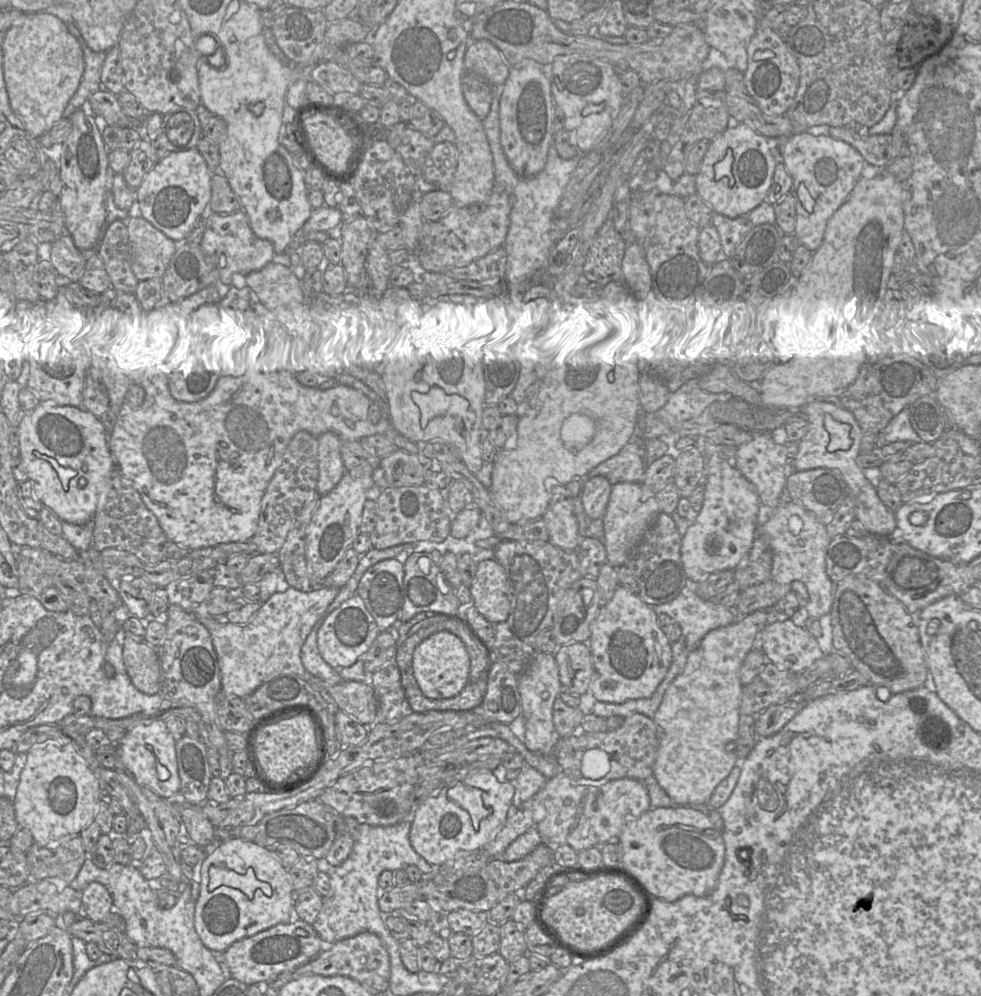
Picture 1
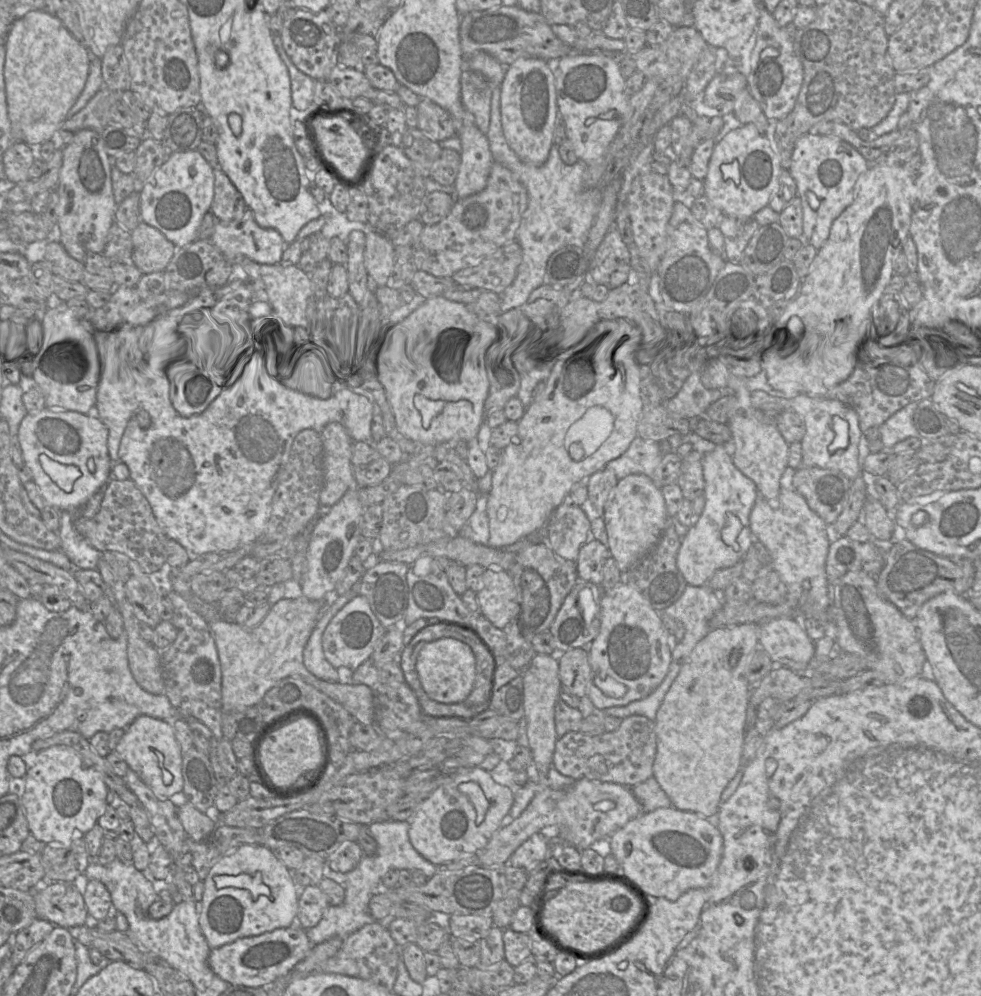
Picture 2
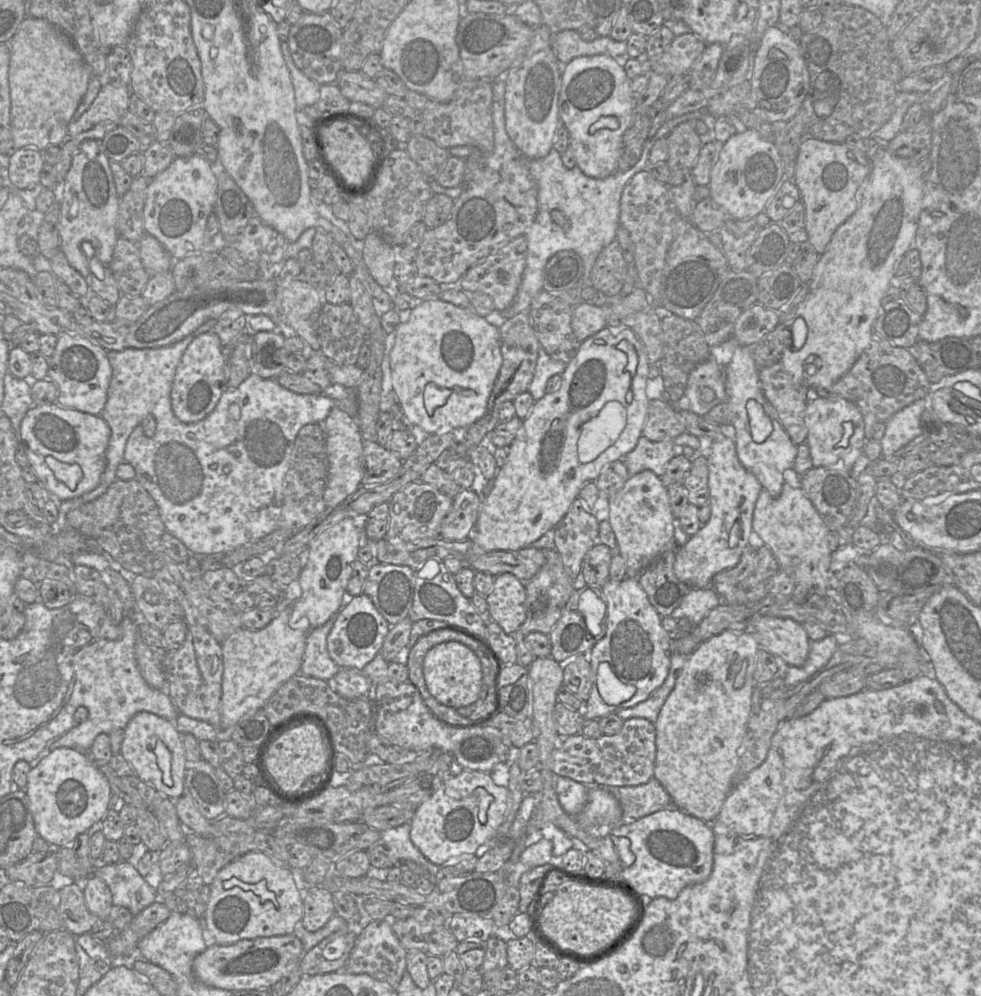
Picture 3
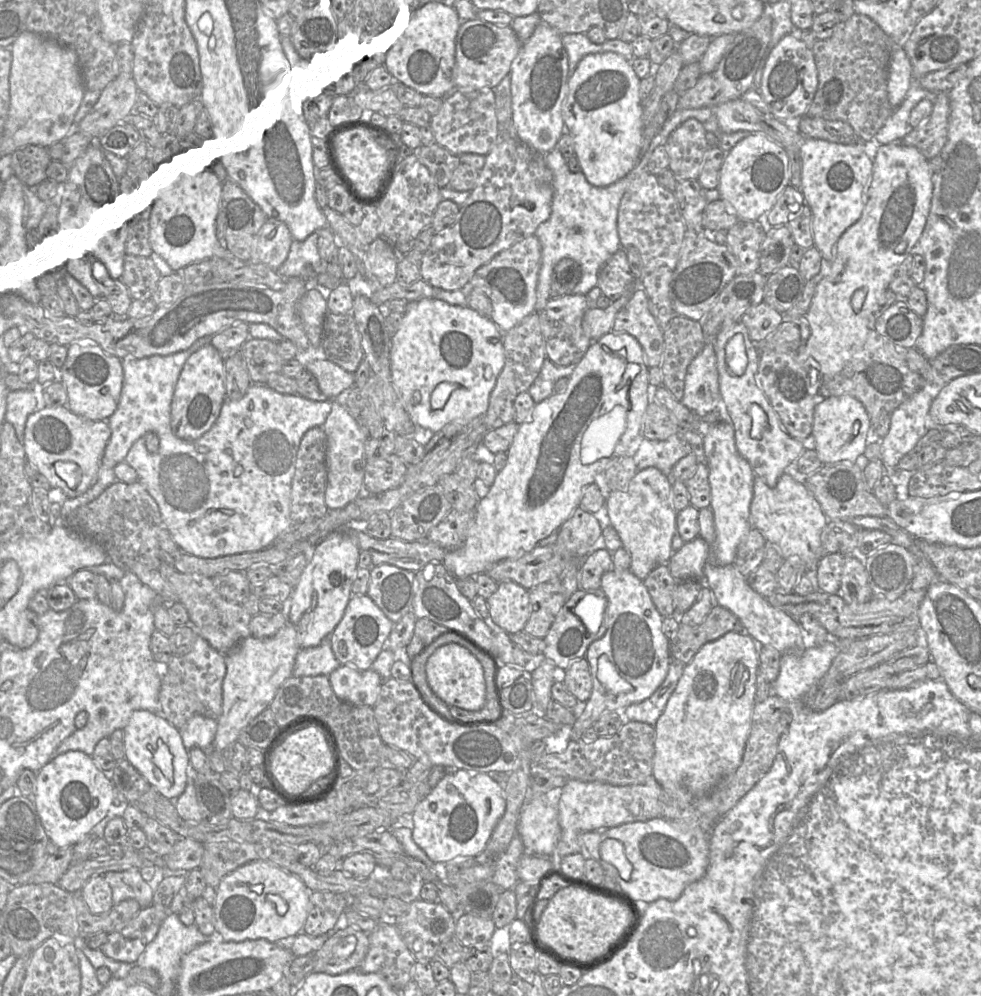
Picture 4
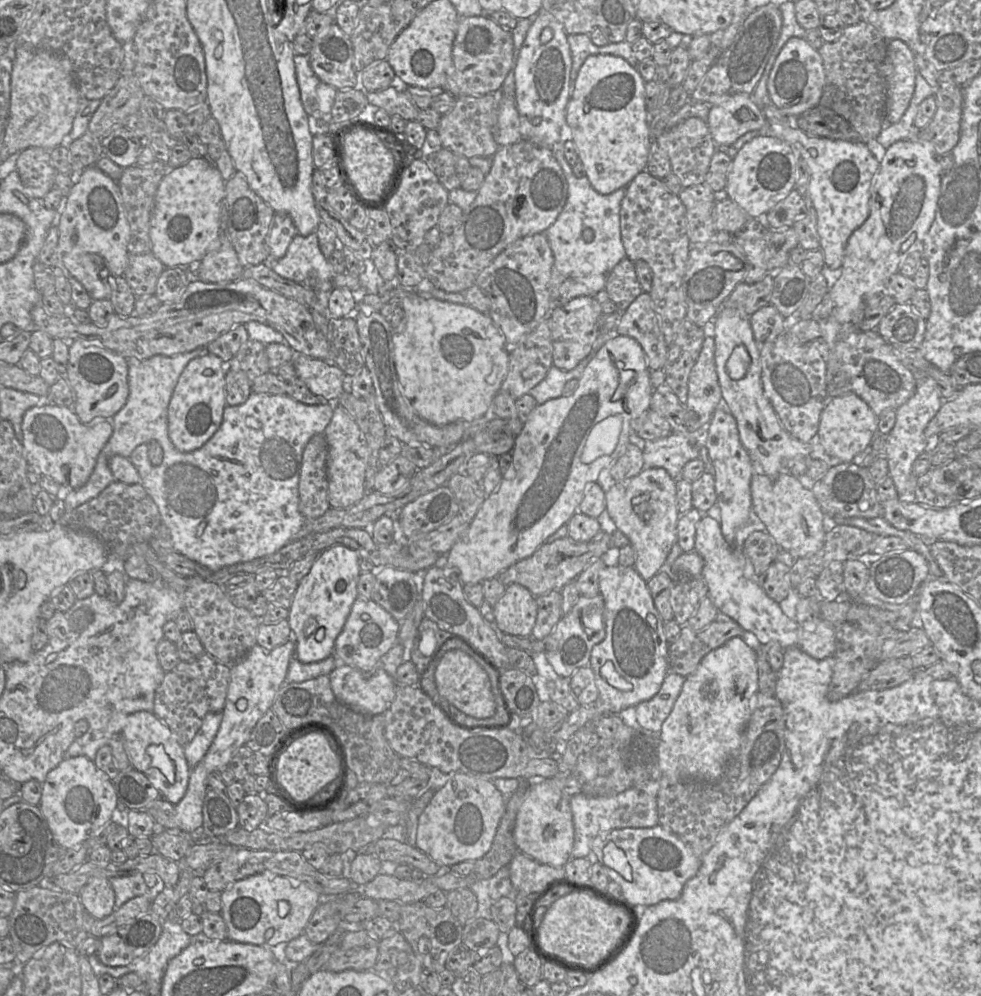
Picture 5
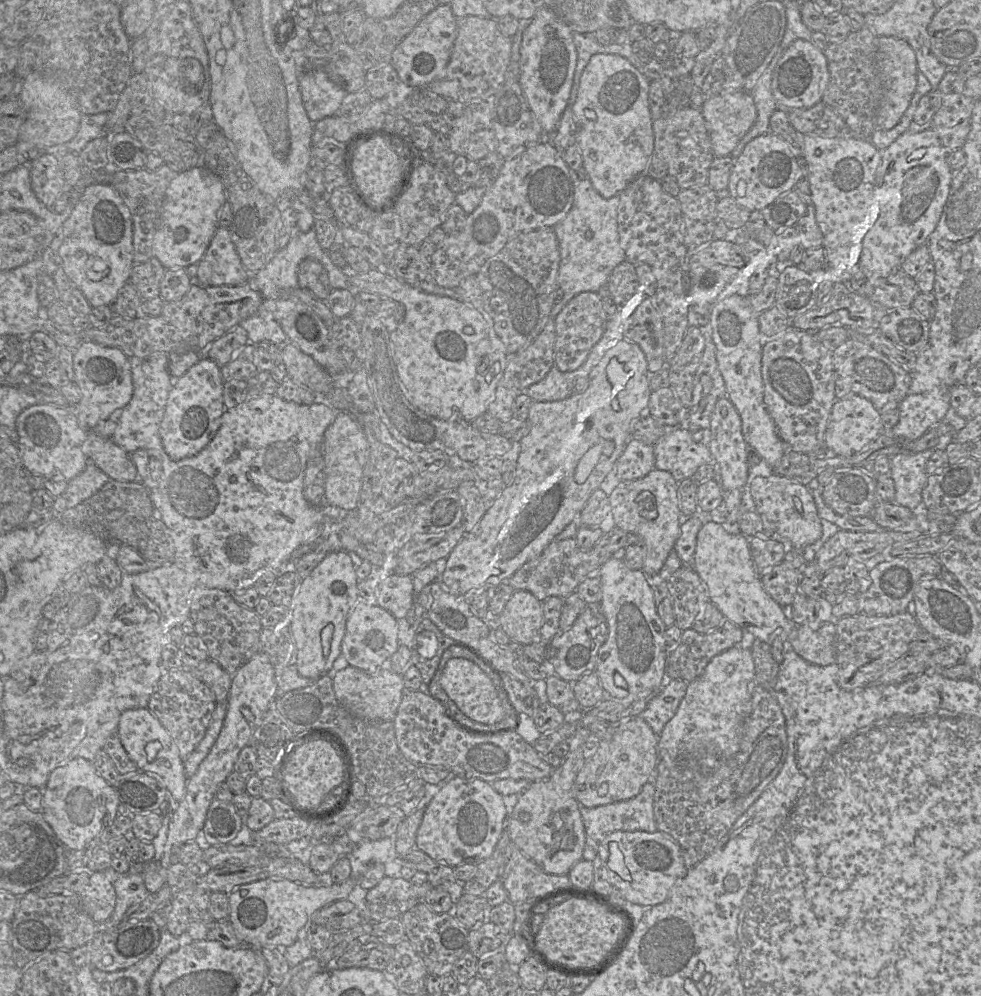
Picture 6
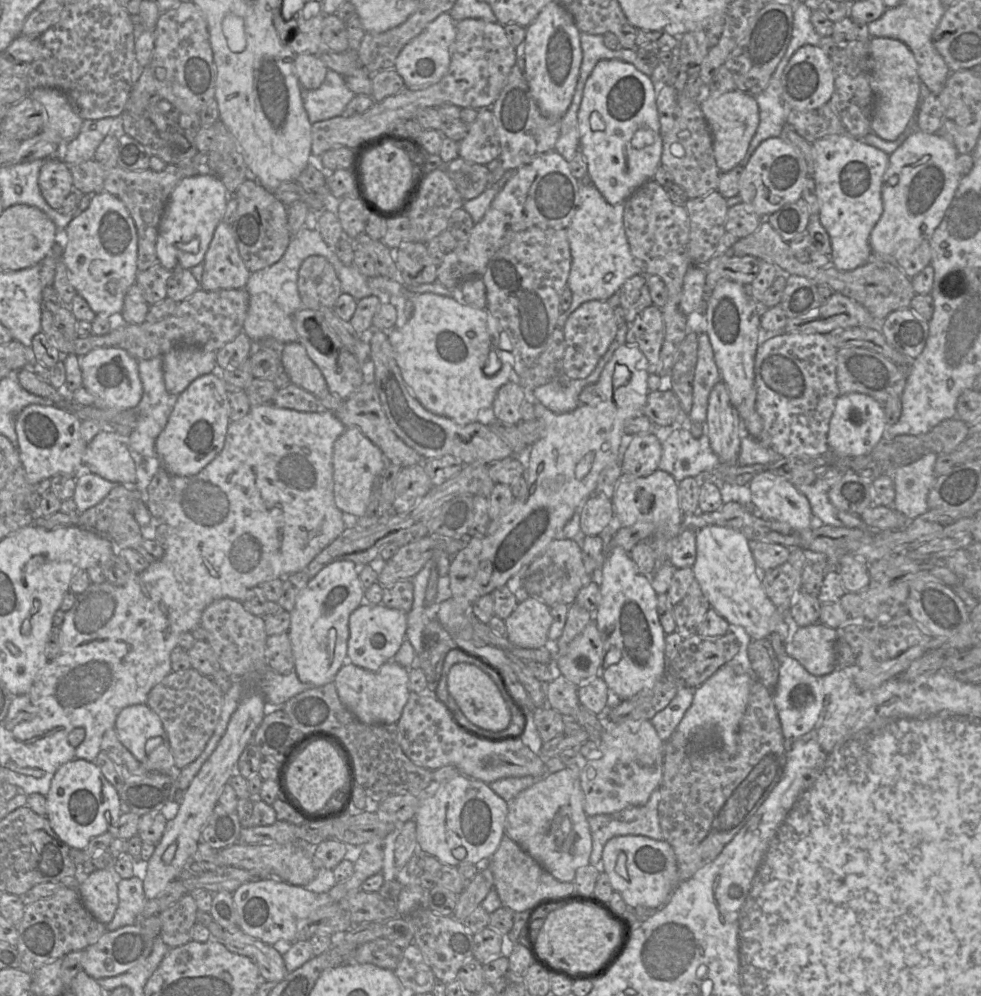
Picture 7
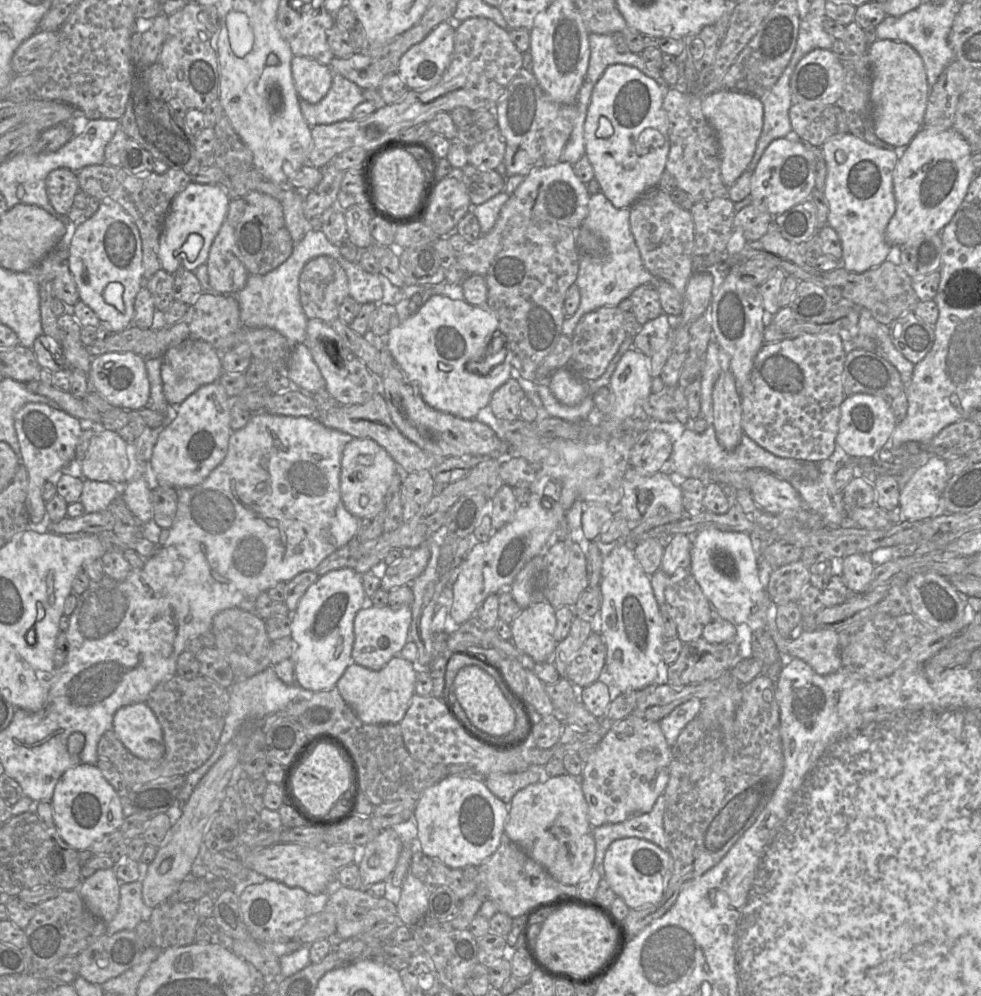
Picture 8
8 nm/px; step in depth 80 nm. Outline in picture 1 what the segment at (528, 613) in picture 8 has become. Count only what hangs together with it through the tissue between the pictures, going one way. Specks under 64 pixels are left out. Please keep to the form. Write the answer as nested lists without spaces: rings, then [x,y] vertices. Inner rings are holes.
[[[496,559],[477,563],[477,571],[469,587],[478,612],[493,624],[508,619],[511,608],[511,590],[506,573]]]

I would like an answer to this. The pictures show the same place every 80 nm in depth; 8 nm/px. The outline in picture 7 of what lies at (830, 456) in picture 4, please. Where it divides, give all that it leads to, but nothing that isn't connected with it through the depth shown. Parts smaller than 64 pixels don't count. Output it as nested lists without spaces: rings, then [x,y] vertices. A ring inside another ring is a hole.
[[[853,392],[837,398],[829,424],[827,443],[836,453],[862,455],[873,449],[883,437],[885,429],[885,414],[881,405],[867,394]]]

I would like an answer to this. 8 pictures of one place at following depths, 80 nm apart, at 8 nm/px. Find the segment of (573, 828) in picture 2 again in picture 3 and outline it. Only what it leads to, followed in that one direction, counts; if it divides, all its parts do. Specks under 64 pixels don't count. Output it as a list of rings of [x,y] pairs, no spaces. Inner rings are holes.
[[[588,786],[587,802],[575,820],[586,832],[595,837],[605,837],[614,827],[624,824],[620,803],[607,786]]]

